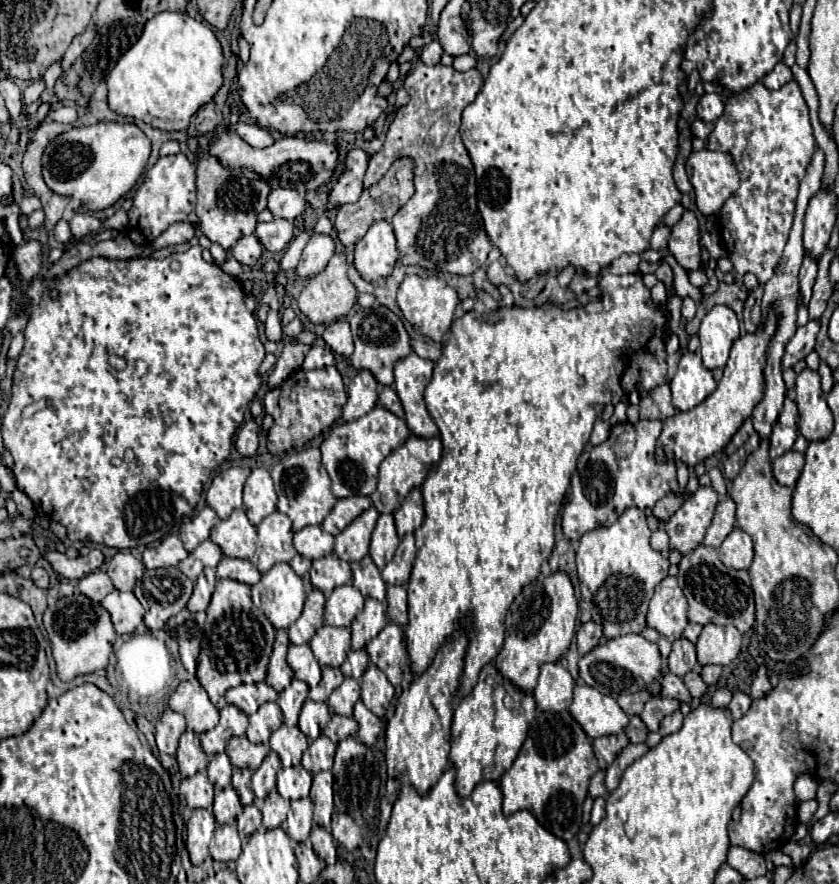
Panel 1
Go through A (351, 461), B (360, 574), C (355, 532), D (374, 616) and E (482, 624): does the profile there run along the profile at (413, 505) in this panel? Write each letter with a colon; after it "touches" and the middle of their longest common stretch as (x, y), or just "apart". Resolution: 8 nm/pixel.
A: apart
B: apart
C: apart
D: apart
E: touches (423, 508)

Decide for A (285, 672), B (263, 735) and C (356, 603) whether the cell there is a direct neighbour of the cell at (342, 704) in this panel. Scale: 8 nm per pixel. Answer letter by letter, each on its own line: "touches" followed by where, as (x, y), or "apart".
A: apart
B: apart
C: apart

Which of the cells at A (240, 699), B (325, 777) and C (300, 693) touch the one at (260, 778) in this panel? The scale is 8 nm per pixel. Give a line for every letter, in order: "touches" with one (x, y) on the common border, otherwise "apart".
A: apart
B: apart
C: apart

